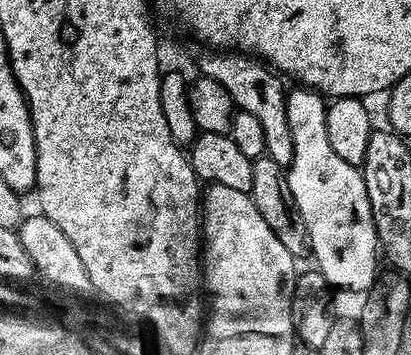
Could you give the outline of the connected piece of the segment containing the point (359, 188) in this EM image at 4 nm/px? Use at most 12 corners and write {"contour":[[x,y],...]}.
{"contour":[[287,92],[287,181],[332,289],[376,287],[363,173],[333,150],[327,104]]}

